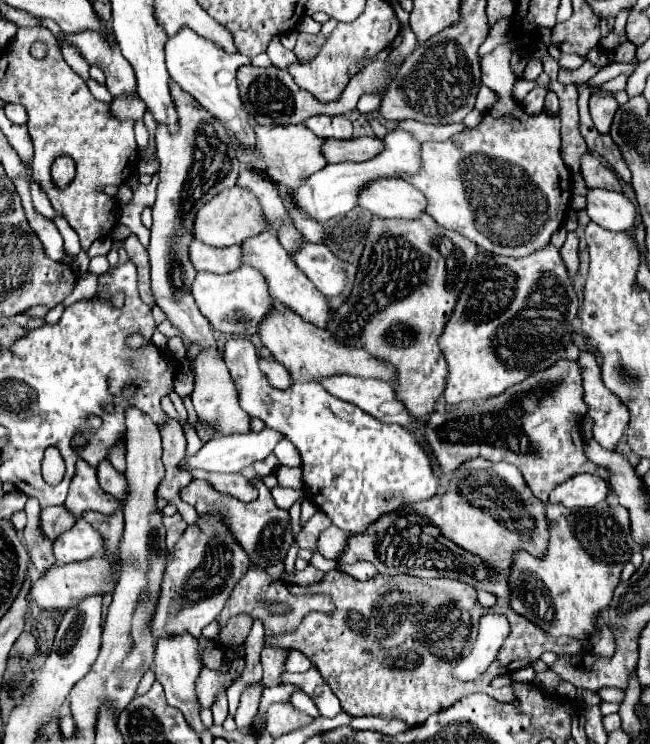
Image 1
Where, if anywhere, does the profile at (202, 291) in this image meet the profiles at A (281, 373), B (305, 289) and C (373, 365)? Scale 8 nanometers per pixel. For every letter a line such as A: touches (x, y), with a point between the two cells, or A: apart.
A: apart
B: touches (264, 278)
C: touches (265, 318)

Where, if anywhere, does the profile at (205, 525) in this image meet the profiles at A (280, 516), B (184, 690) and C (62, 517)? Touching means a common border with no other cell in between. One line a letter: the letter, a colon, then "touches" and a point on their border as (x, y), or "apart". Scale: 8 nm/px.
A: touches (231, 534)
B: touches (180, 634)
C: apart

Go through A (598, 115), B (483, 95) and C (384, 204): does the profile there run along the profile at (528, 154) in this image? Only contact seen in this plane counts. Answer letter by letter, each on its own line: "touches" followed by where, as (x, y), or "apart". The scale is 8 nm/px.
A: apart
B: touches (494, 92)
C: touches (418, 190)

